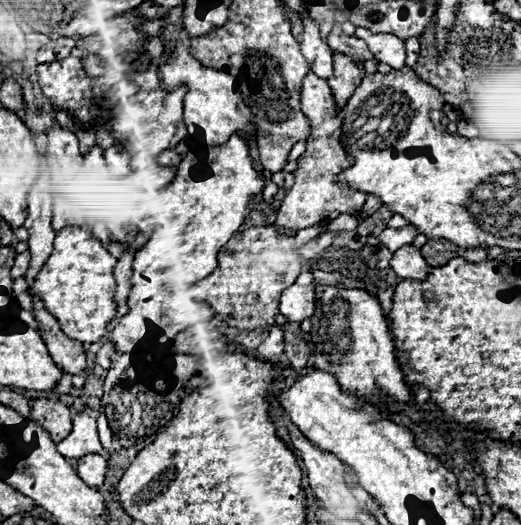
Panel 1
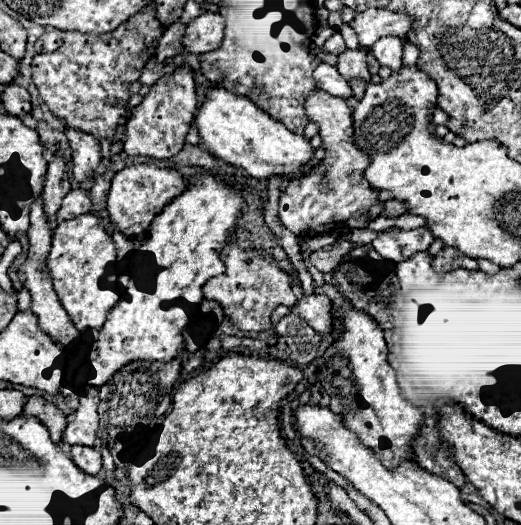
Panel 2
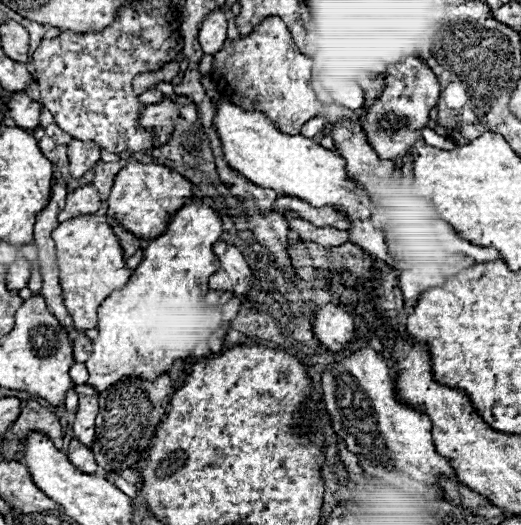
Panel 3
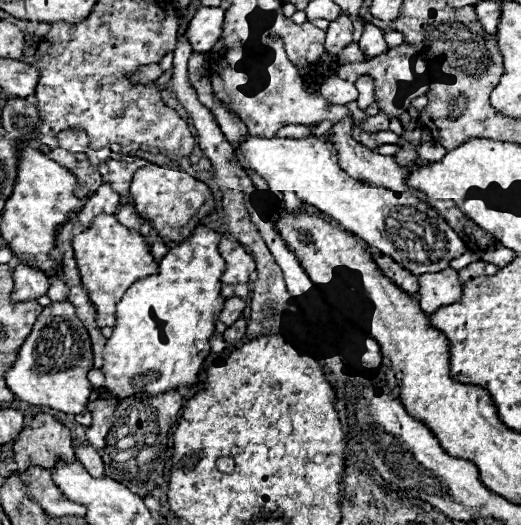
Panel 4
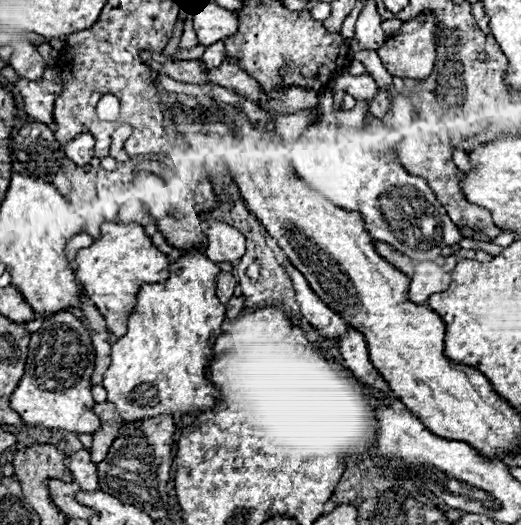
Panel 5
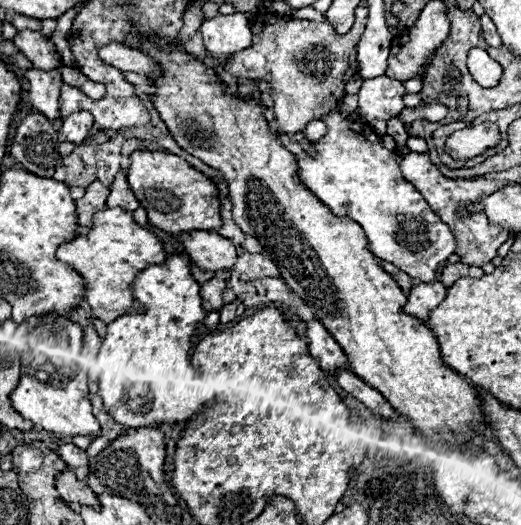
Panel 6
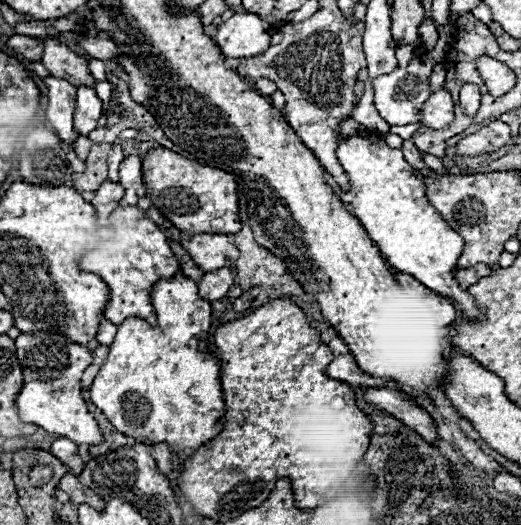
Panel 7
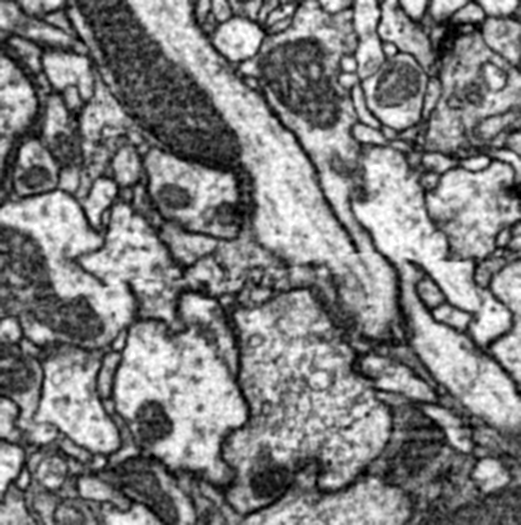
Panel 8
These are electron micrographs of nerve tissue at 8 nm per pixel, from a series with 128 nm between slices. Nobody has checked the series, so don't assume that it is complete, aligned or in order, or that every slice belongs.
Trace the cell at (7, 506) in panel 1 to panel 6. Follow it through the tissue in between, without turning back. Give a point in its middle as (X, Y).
(69, 488)

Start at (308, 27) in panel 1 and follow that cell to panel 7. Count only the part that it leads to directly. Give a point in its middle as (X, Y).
(399, 97)

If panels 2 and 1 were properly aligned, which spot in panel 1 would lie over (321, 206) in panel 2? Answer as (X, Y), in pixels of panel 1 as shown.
(318, 198)

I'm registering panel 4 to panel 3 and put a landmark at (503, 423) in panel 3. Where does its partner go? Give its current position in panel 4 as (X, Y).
(516, 425)

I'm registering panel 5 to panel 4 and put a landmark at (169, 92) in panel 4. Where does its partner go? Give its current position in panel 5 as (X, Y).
(170, 83)

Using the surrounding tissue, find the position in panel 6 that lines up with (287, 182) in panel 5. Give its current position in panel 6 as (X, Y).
(279, 195)

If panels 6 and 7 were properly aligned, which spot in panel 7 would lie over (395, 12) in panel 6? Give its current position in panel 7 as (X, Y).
(401, 14)

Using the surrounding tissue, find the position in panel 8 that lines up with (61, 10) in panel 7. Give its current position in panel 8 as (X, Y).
(49, 11)

